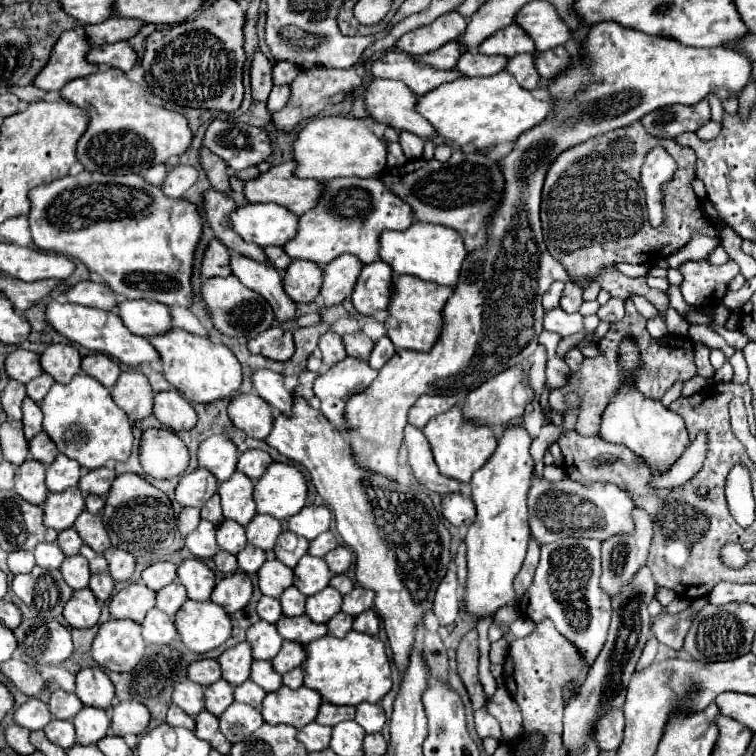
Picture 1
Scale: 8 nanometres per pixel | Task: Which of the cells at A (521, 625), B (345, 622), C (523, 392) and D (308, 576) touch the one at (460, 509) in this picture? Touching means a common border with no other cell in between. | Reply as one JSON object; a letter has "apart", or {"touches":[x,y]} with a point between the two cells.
{"A":"apart","B":"apart","C":"apart","D":"apart"}

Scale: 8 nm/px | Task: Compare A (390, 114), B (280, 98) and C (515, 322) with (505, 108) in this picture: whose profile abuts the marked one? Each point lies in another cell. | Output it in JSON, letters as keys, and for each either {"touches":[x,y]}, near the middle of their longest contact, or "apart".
{"A":{"touches":[426,119]},"B":"apart","C":{"touches":[542,120]}}

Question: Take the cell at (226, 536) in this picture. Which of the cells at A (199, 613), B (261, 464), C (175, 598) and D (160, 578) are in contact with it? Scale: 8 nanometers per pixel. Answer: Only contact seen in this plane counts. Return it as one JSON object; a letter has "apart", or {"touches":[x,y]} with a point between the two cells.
{"A":"apart","B":"apart","C":"apart","D":"apart"}

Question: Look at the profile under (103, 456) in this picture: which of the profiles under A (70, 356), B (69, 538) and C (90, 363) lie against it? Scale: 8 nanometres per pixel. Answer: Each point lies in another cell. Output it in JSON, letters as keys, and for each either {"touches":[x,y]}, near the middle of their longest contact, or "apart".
{"A":{"touches":[69,381]},"B":"apart","C":{"touches":[96,380]}}

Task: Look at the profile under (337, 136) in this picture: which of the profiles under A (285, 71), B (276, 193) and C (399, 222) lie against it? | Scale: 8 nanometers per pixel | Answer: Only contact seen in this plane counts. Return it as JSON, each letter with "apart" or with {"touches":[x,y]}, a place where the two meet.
{"A":"apart","B":{"touches":[303,177]},"C":{"touches":[352,176]}}

